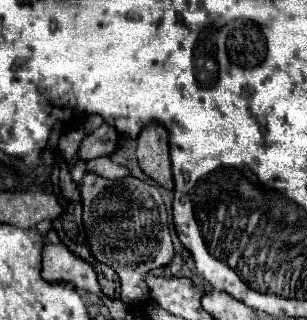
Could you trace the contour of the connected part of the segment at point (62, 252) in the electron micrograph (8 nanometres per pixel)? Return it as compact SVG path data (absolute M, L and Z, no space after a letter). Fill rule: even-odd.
M45 244L41 274L49 282L73 282L81 290L101 294L95 268L83 258L71 254L63 244Z

